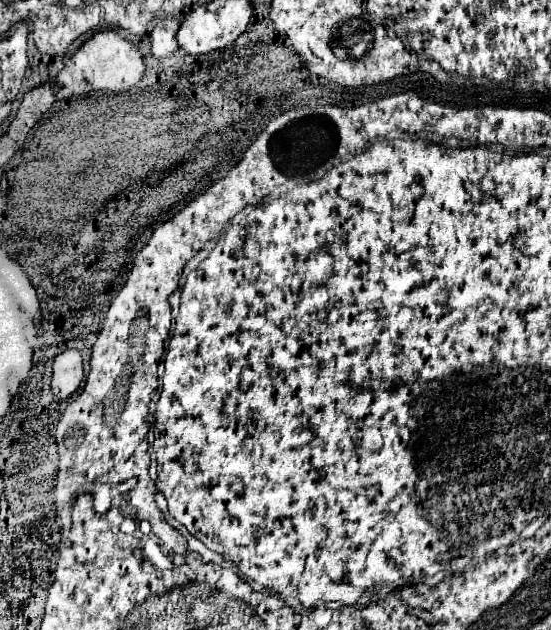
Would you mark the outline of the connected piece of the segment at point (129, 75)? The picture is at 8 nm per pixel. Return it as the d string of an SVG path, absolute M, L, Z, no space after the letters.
M97 31L93 33L77 53L65 63L63 71L55 77L55 85L61 85L57 97L83 97L91 91L127 91L135 87L145 71L143 53L127 39L115 31Z

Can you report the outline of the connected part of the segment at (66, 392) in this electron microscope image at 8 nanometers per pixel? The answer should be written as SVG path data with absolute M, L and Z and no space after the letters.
M69 349L69 351L63 351L55 357L51 389L57 399L71 397L79 389L83 377L85 377L83 359L81 359L79 351Z

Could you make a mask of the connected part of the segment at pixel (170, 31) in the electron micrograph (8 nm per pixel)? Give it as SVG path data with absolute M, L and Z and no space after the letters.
M161 19L155 29L151 31L151 55L157 59L169 57L173 51L177 51L175 43L175 31L179 29L181 19Z

